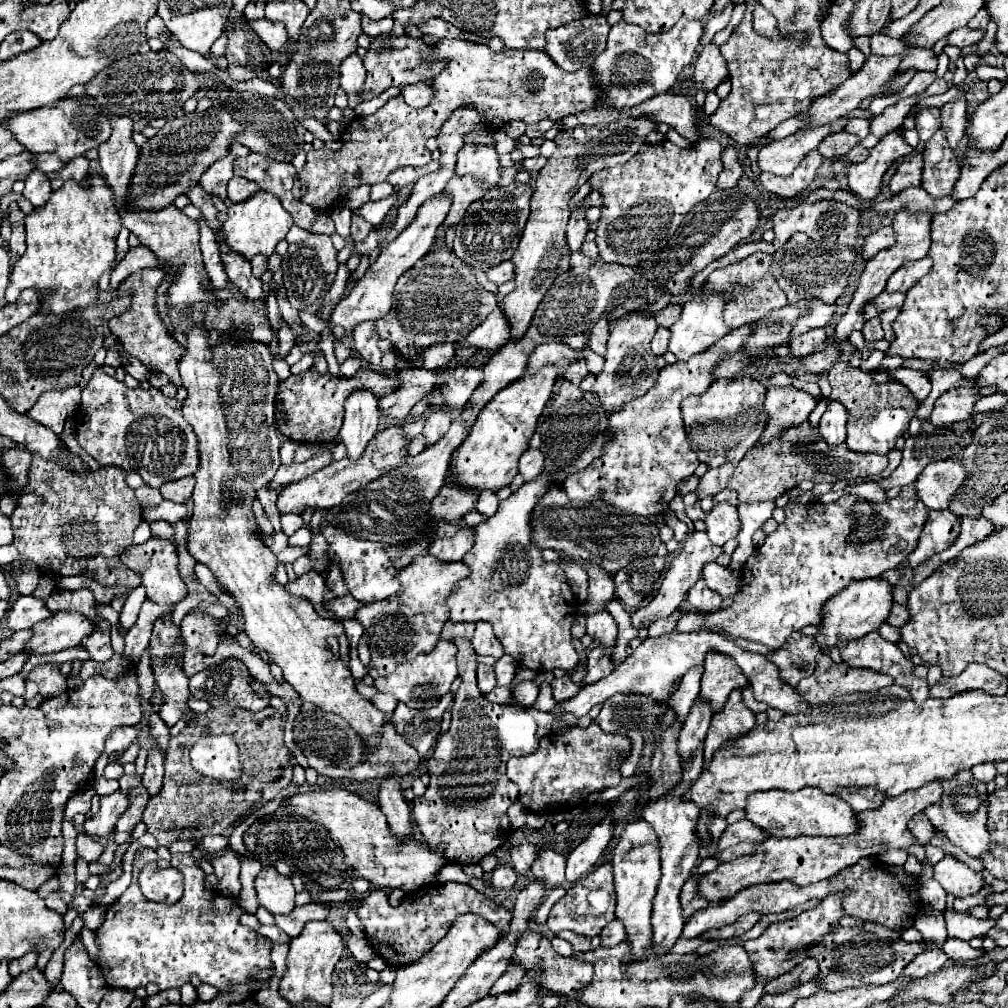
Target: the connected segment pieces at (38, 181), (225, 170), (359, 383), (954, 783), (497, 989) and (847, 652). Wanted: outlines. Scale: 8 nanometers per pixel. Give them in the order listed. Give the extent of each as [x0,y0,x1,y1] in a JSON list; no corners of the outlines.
[[24,171,50,207],[200,153,234,197],[276,369,396,443],[924,771,990,857],[490,963,526,995],[840,631,928,703]]

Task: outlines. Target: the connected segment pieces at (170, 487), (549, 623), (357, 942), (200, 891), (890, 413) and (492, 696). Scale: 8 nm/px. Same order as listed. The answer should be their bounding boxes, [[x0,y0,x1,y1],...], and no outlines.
[[160,475,194,503],[448,429,608,673],[346,935,376,963],[96,853,272,991],[828,361,920,455],[486,686,512,705]]

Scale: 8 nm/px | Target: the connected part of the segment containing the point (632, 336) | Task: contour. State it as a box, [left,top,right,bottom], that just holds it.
[592,311,658,411]

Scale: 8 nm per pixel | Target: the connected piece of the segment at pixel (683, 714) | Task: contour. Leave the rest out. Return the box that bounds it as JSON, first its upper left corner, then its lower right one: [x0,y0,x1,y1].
[668,671,700,725]

